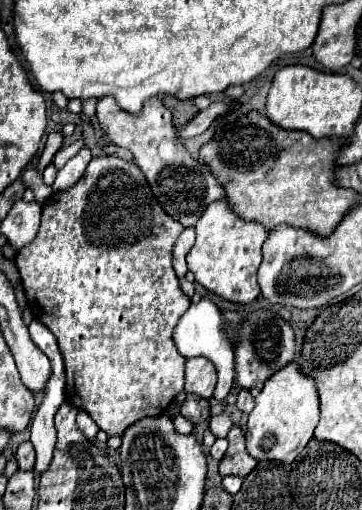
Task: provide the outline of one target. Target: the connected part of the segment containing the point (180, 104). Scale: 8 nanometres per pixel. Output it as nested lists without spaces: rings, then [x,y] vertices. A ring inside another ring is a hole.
[[[164,98],[166,100],[166,106],[172,110],[174,114],[174,126],[176,130],[182,130],[196,114],[198,114],[198,108],[194,106],[192,100],[176,100],[176,98]]]

